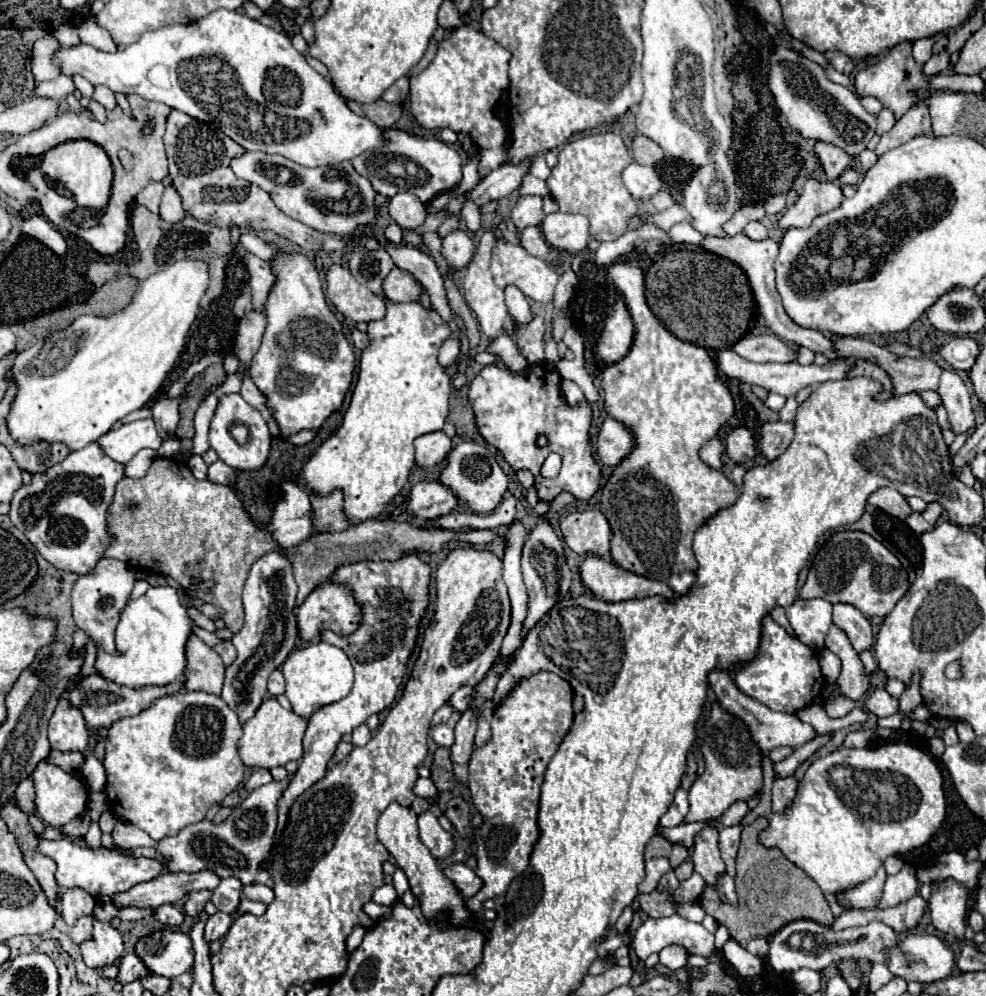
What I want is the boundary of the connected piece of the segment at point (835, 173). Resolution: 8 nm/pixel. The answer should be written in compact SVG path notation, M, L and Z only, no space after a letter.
M818 142L814 150L826 170L828 180L838 180L840 174L844 172L844 150L828 142Z

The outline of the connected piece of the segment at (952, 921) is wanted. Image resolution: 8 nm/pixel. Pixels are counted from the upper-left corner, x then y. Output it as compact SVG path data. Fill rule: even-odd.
M954 878L936 880L932 884L928 910L932 924L940 932L948 932L958 940L964 940L962 924L966 924L968 916L968 888L964 884L956 882Z

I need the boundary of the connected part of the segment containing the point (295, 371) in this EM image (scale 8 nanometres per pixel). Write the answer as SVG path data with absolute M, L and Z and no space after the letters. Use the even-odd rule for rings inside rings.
M276 250L270 260L270 268L272 268L272 274L276 276L276 282L266 300L268 326L262 336L260 350L252 360L250 378L260 388L260 392L264 392L264 396L274 398L272 404L276 408L276 420L280 424L282 436L292 436L300 430L318 430L332 412L340 410L344 396L352 384L356 358L350 342L342 334L340 322L336 320L336 316L326 304L322 282L314 264L302 254Z

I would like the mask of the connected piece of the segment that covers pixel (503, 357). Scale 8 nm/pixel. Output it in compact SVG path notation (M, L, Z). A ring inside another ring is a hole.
M508 328L508 332L504 332L504 334L500 334L496 340L492 340L488 352L494 354L512 374L516 374L516 376L526 376L528 370L530 370L530 362L522 356L522 352L518 350L518 346L516 346L516 342L512 340L510 332L512 332L512 330Z

